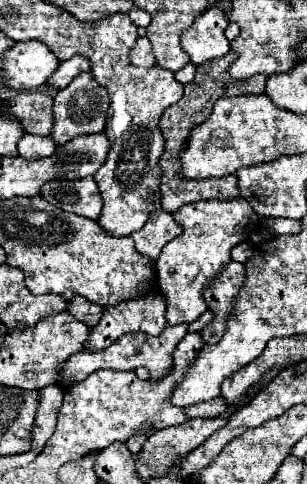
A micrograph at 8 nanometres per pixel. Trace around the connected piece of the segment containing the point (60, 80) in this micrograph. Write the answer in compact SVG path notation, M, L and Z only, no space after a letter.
M77 54L73 58L69 58L67 62L61 62L57 72L53 72L53 76L51 76L51 80L47 84L55 86L55 88L65 88L75 76L79 76L81 72L87 72L87 70L91 70L89 60L85 56Z

